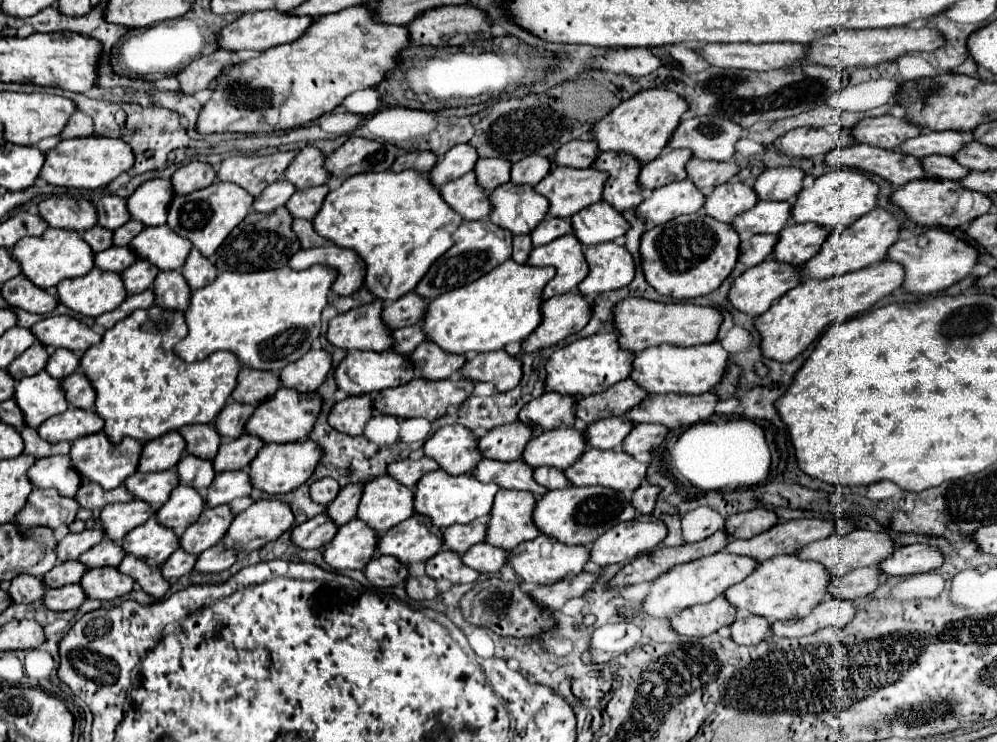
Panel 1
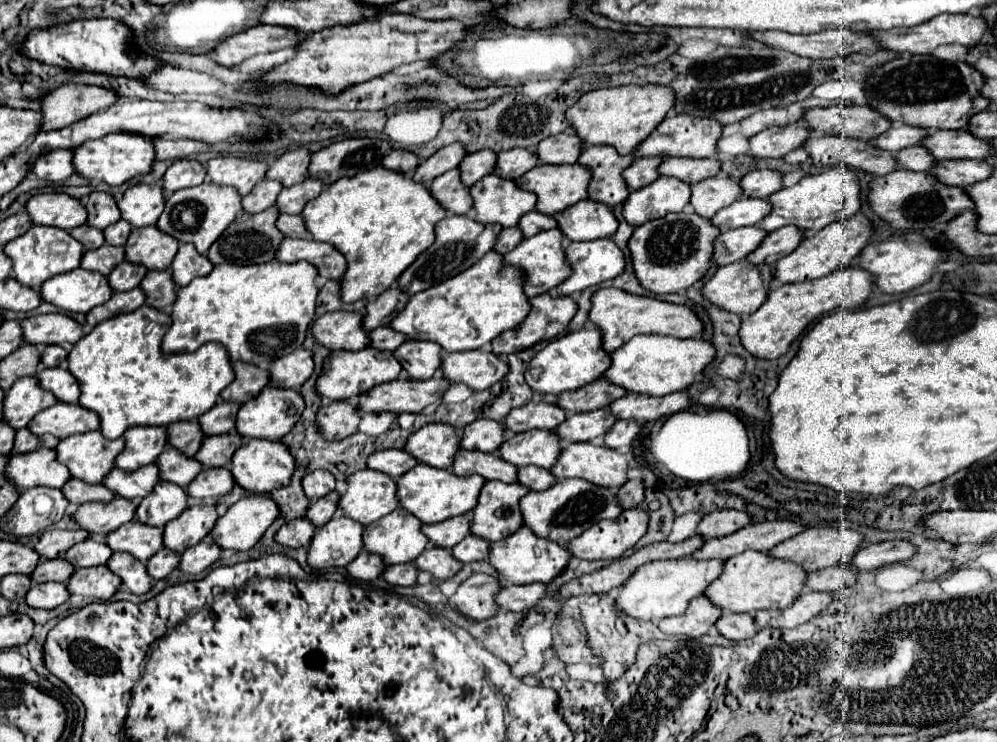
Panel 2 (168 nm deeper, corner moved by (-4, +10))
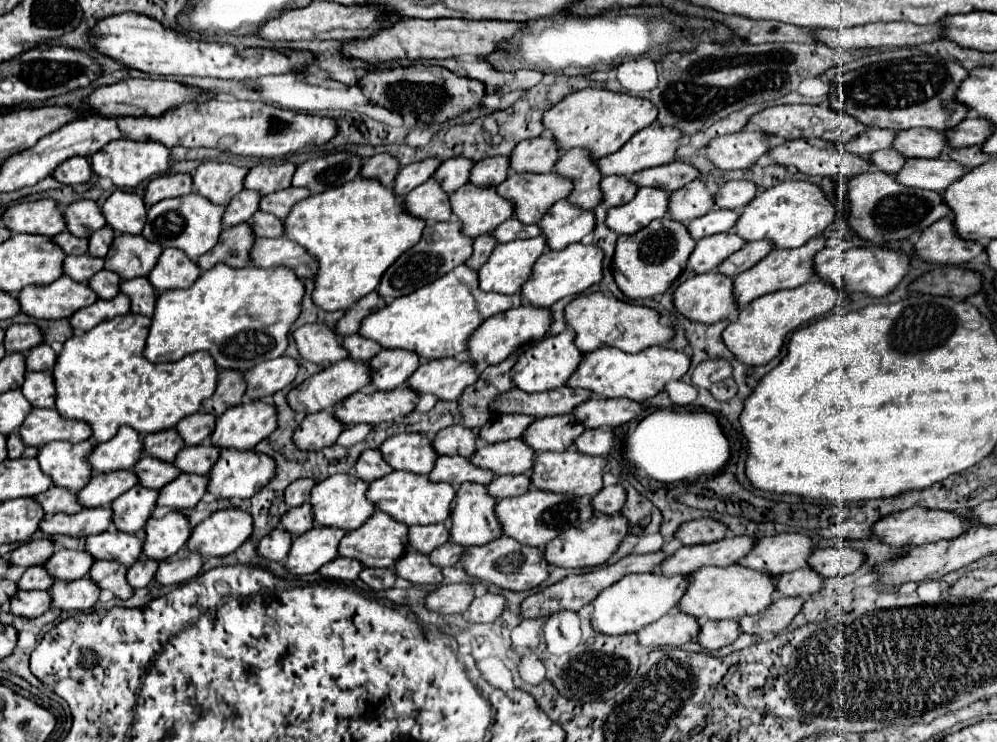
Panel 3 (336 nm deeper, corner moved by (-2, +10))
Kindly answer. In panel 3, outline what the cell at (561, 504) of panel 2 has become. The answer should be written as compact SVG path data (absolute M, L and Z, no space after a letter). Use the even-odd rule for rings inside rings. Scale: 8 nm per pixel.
M531 489L525 495L497 501L495 513L497 513L499 521L501 521L503 535L509 535L509 537L517 539L523 545L543 549L549 541L553 541L563 531L589 521L595 515L595 509L593 509L589 497L571 497L571 495L547 493L547 491Z

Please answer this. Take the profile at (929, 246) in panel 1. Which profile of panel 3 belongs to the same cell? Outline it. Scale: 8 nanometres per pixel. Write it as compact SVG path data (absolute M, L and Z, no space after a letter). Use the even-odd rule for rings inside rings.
M827 247L815 257L815 271L821 279L835 283L835 287L843 289L847 295L867 293L871 297L889 295L909 273L909 255L897 249L885 247L851 247L843 251L841 247Z

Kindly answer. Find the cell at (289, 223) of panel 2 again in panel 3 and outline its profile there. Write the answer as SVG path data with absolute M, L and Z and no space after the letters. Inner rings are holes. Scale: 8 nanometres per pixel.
M257 211L255 217L251 217L251 225L253 225L257 237L281 237L285 233L283 221L277 219L275 215L263 213L263 211Z

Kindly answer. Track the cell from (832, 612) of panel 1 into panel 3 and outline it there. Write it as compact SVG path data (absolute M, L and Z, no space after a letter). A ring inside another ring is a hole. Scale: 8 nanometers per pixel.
M781 597L767 611L743 617L739 621L741 631L751 635L779 633L789 627L793 617L803 609L803 603L805 603L803 597Z

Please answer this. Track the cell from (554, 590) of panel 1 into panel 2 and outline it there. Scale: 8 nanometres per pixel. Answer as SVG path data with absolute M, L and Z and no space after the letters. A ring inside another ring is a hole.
M543 583L503 587L495 597L495 605L499 605L499 611L527 611L545 595L545 589Z

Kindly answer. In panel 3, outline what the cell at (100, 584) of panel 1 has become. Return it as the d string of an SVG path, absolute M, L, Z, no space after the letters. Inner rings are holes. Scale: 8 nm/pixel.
M83 577L77 581L55 581L49 589L51 605L59 609L91 609L99 601L101 587L91 581L91 577Z

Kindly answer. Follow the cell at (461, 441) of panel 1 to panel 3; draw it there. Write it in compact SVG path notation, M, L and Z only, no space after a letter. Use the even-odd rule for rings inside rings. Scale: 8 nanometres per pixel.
M399 433L383 441L379 447L385 461L397 471L429 475L435 467L437 453L433 441L425 433Z

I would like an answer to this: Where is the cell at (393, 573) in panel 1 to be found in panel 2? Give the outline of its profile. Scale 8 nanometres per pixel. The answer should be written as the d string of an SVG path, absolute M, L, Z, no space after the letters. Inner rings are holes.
M361 551L345 569L347 573L357 579L357 581L373 581L381 575L385 563L381 563L383 559L377 555L371 555L367 551Z

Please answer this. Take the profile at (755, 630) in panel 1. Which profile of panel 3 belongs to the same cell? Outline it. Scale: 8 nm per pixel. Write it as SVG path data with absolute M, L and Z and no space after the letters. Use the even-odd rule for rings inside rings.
M707 621L701 625L699 643L705 649L715 651L719 647L733 643L739 635L741 635L739 621Z

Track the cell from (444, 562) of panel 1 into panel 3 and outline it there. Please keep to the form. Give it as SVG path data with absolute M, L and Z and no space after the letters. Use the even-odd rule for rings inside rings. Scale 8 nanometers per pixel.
M407 549L395 563L395 573L415 585L437 585L443 581L441 569L429 561L429 555L415 553L415 549Z

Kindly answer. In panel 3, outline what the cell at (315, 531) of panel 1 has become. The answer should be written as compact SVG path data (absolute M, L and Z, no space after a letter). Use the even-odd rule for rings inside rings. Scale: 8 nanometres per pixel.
M275 527L267 537L259 543L259 555L273 559L273 561L285 561L287 553L291 551L293 535L287 533L283 527Z

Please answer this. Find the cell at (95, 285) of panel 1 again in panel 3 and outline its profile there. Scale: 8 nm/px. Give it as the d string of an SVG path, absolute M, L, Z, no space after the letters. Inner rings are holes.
M63 275L49 285L27 285L17 299L21 301L21 311L27 315L37 319L61 319L93 305L99 297L87 283L77 283Z

